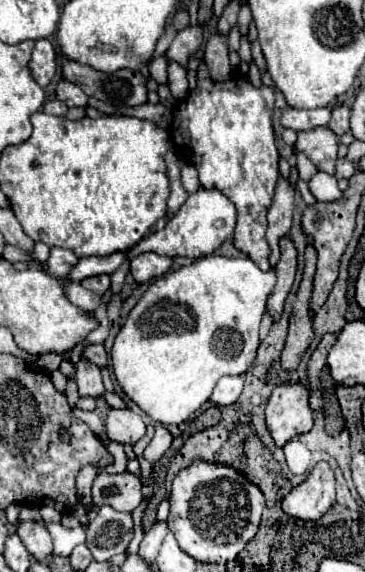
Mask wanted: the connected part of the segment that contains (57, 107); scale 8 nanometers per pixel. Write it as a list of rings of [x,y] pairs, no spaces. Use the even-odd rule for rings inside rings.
[[[54,99],[54,101],[46,101],[46,103],[44,103],[44,107],[42,107],[42,111],[44,111],[44,113],[48,113],[48,115],[64,117],[64,115],[66,115],[66,111],[68,111],[68,107],[66,107],[62,101]]]

